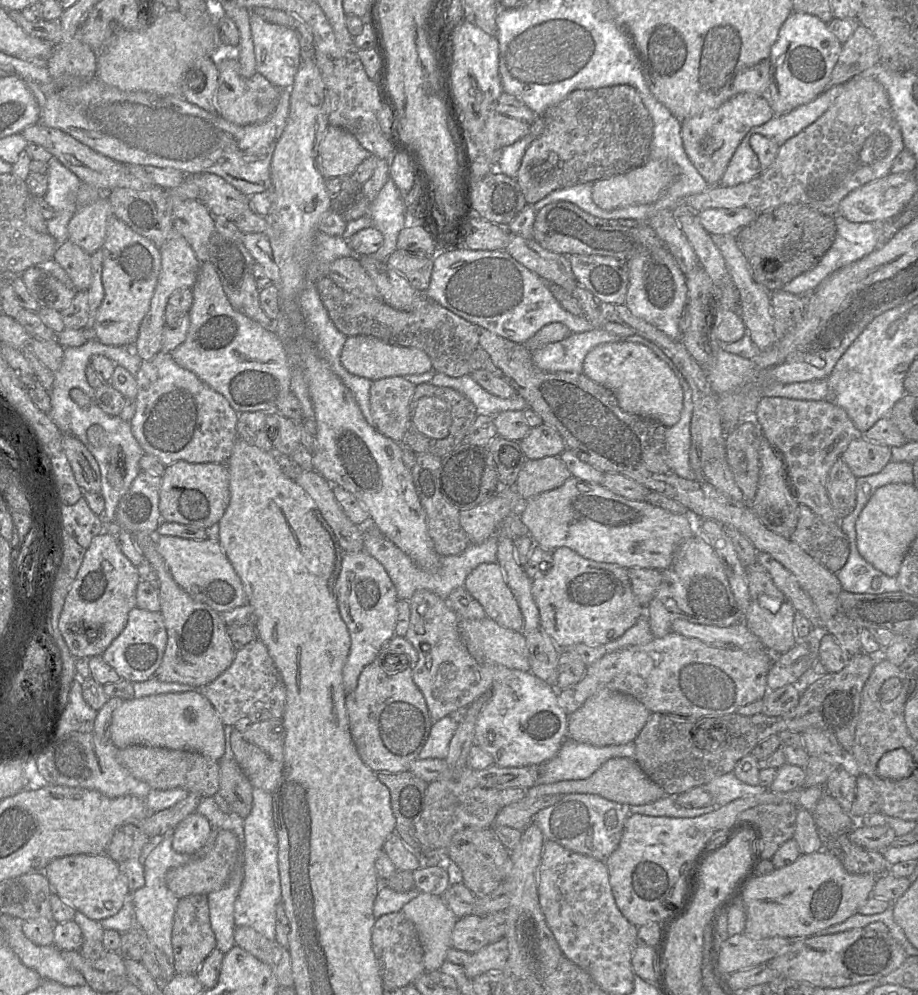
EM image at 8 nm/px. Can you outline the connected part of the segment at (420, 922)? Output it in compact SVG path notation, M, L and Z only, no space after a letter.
M420 893L402 907L401 912L410 920L417 931L419 941L423 948L423 964L425 972L439 970L446 961L446 953L451 947L451 935L457 922L457 917L446 905L441 896Z

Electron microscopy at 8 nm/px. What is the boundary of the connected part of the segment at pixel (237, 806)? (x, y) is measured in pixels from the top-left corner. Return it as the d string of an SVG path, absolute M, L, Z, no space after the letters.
M220 759L219 793L230 810L243 820L249 815L253 802L253 786L235 759Z

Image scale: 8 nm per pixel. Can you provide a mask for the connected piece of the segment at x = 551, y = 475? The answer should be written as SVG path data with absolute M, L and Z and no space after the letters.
M559 456L527 459L513 488L524 502L559 488L570 477L570 471Z

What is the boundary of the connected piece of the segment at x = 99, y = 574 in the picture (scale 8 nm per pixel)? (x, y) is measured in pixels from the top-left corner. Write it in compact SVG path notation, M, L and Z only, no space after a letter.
M103 531L86 549L82 564L65 598L58 628L70 653L75 658L100 656L126 626L129 612L136 607L136 588L140 581L138 569L122 553L113 536Z

